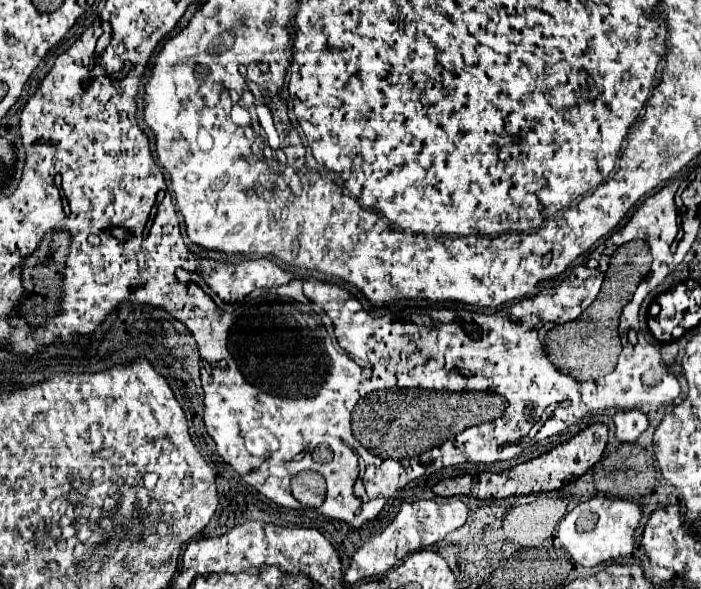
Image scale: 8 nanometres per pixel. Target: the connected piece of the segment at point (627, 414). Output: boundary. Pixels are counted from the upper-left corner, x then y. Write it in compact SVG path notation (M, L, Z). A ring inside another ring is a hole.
M637 409L617 411L613 415L613 421L617 427L617 439L625 441L625 443L635 441L647 429L647 417Z

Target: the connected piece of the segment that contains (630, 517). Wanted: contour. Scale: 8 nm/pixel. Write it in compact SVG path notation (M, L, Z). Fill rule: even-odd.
M593 497L571 509L559 523L559 541L567 553L581 567L597 567L599 563L613 561L633 551L633 531L641 519L641 507L623 499Z

